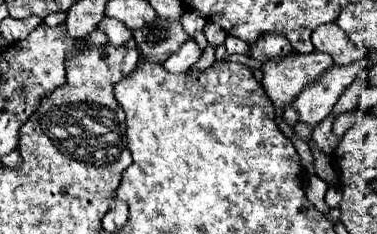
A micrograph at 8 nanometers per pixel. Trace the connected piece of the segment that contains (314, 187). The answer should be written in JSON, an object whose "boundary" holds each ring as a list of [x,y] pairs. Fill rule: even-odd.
{"boundary":[[[311,174],[311,176],[307,178],[307,186],[305,186],[307,198],[309,198],[309,202],[311,202],[319,212],[327,212],[327,204],[325,204],[325,200],[323,200],[327,188],[329,188],[329,184],[327,184],[325,180],[321,180],[319,176],[315,176],[315,174]]]}

